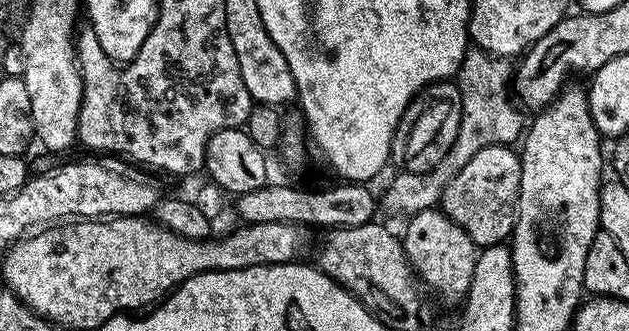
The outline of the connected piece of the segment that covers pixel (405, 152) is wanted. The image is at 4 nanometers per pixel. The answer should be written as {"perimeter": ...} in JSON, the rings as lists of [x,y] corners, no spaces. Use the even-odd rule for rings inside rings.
{"perimeter":[[[457,82],[429,83],[404,109],[392,137],[389,162],[395,163],[399,172],[425,175],[438,164],[444,153],[448,153],[448,149],[452,149],[452,141],[456,141],[456,133],[460,129],[461,116],[462,90]]]}

